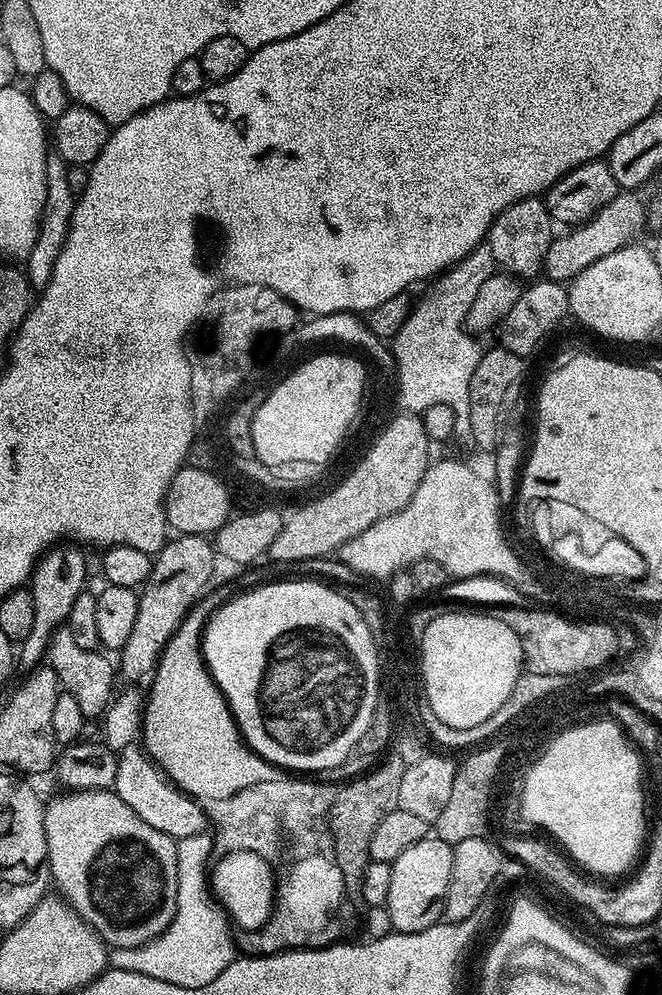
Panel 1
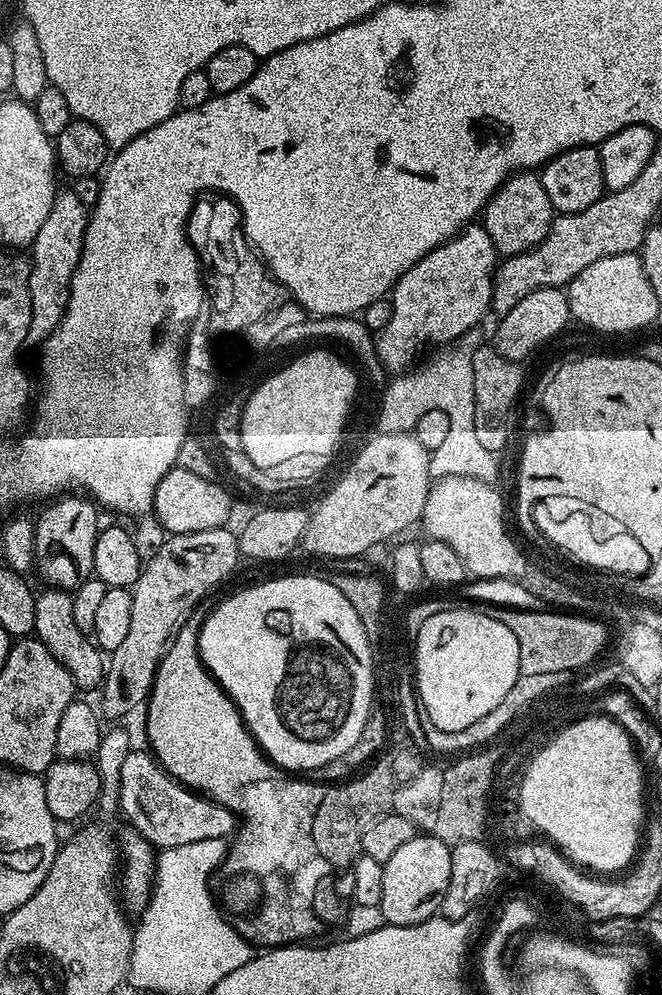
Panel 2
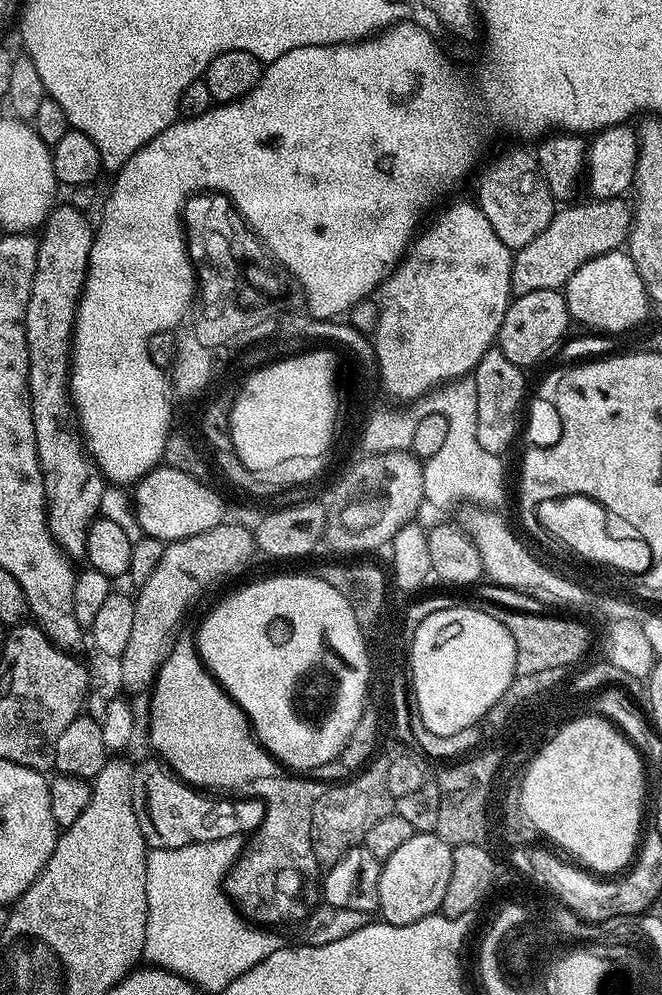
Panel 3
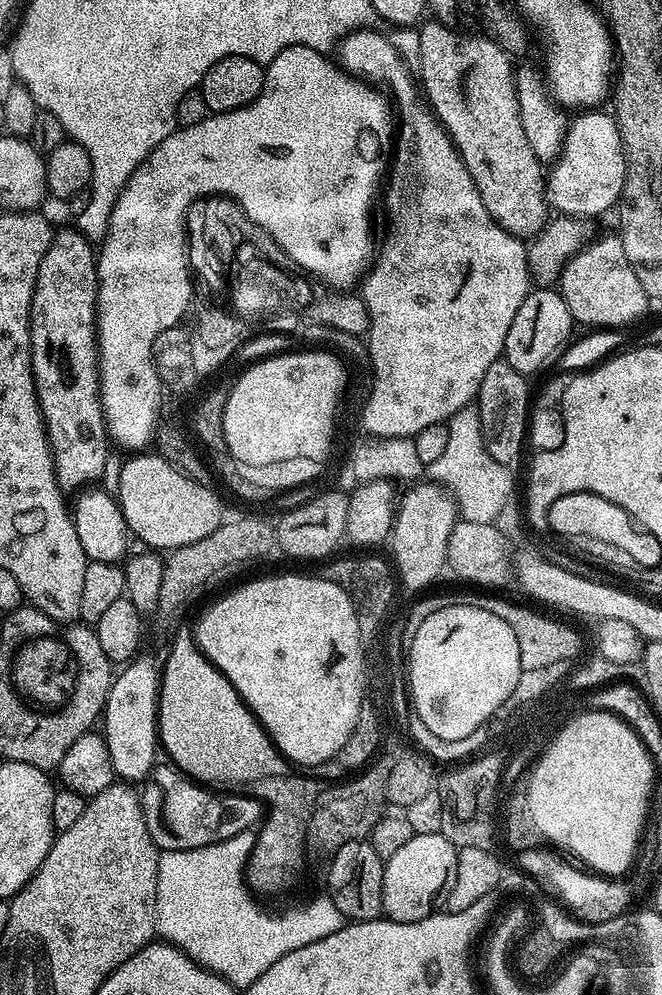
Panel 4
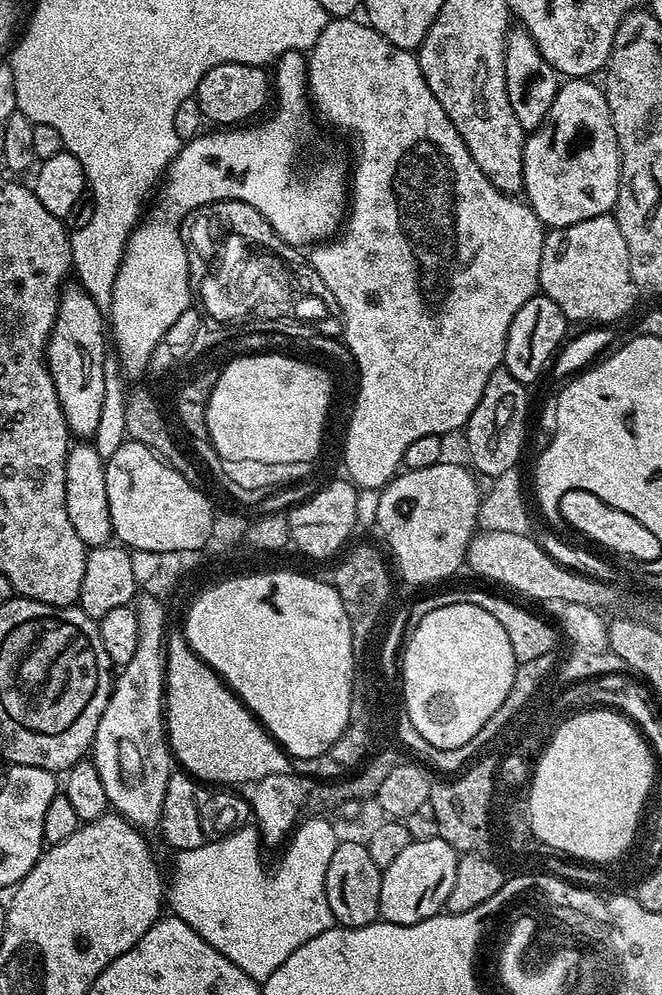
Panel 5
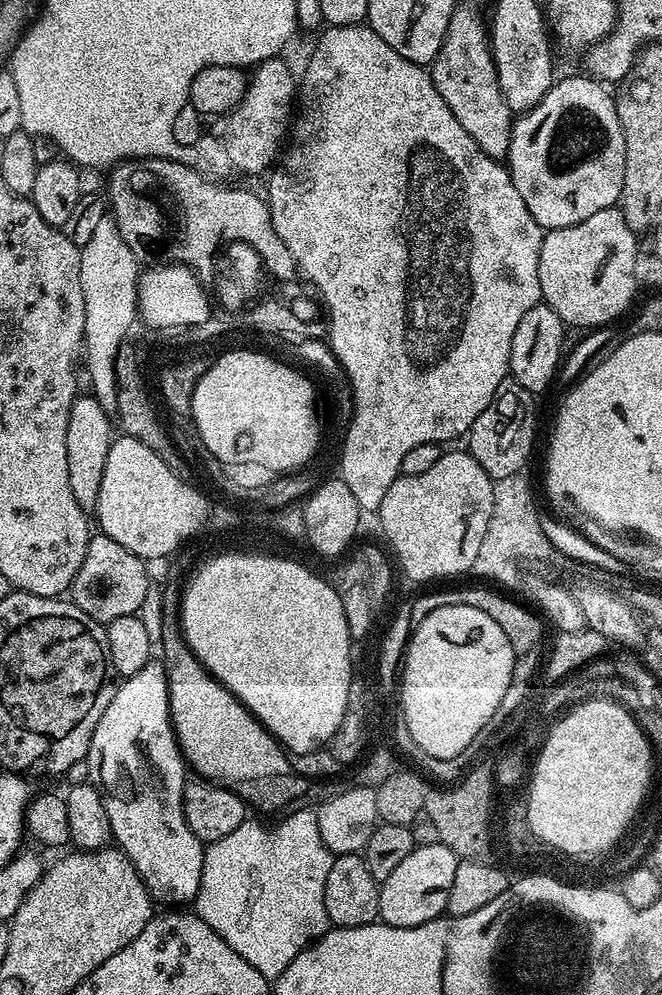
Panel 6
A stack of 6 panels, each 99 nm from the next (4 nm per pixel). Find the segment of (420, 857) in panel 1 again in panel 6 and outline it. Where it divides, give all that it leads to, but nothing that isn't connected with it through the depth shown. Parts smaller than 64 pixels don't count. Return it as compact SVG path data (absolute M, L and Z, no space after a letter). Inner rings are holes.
M442 843L418 846L413 852L406 854L406 859L391 872L390 878L386 878L380 884L379 919L395 928L413 928L431 920L439 920L448 911L450 885L454 883L454 870L457 863L456 855Z

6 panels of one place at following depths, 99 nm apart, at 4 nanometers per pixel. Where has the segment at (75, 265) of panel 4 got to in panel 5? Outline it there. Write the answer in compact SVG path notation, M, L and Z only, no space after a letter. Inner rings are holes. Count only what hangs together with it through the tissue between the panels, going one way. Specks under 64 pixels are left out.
M81 286L65 287L60 294L58 314L48 335L44 358L48 361L54 390L58 390L58 402L66 418L66 426L76 438L92 437L98 430L98 418L102 418L102 398L106 395L104 336L106 340L106 316L94 298L90 298Z

